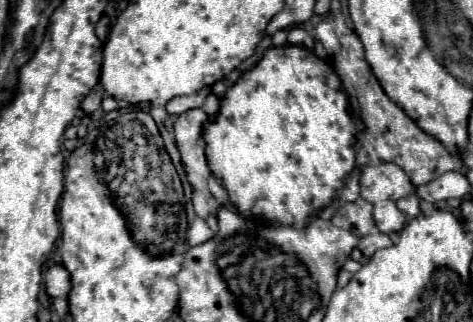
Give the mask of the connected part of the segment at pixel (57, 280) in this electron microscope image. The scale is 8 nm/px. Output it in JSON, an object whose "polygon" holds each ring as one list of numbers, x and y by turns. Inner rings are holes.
{"polygon":[[51,266,45,274,45,286,47,286,47,294,51,298,65,298,69,292,69,276,63,270,63,266]]}

